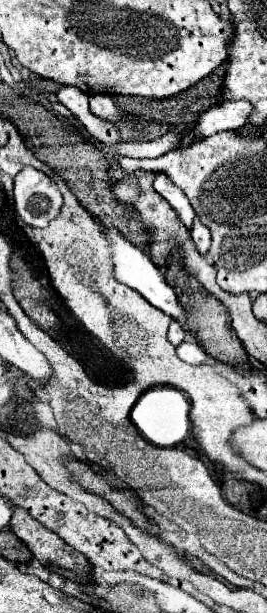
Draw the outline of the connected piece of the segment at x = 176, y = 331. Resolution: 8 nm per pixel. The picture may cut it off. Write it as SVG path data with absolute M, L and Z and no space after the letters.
M171 321L171 325L169 325L169 341L171 341L175 347L185 341L185 331L183 331L181 325L175 323L175 321Z

